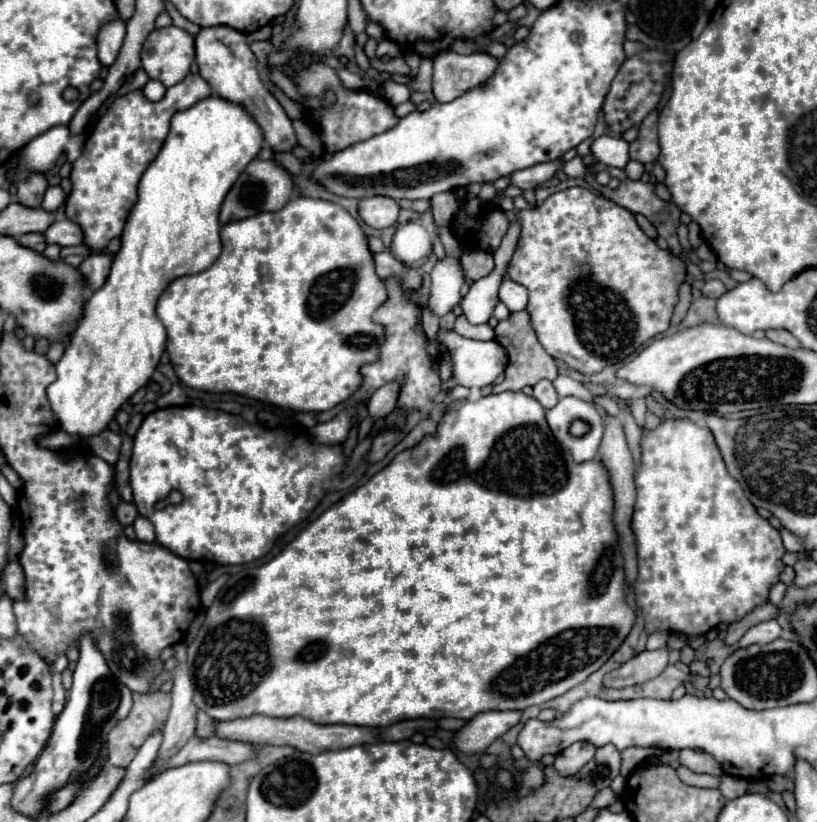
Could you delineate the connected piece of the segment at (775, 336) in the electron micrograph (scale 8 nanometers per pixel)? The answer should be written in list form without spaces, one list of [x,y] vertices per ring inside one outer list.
[[[769,329],[765,335],[767,335],[771,341],[783,343],[783,345],[787,345],[787,347],[799,347],[799,345],[801,345],[801,343],[799,343],[789,331],[785,331],[785,329]]]

